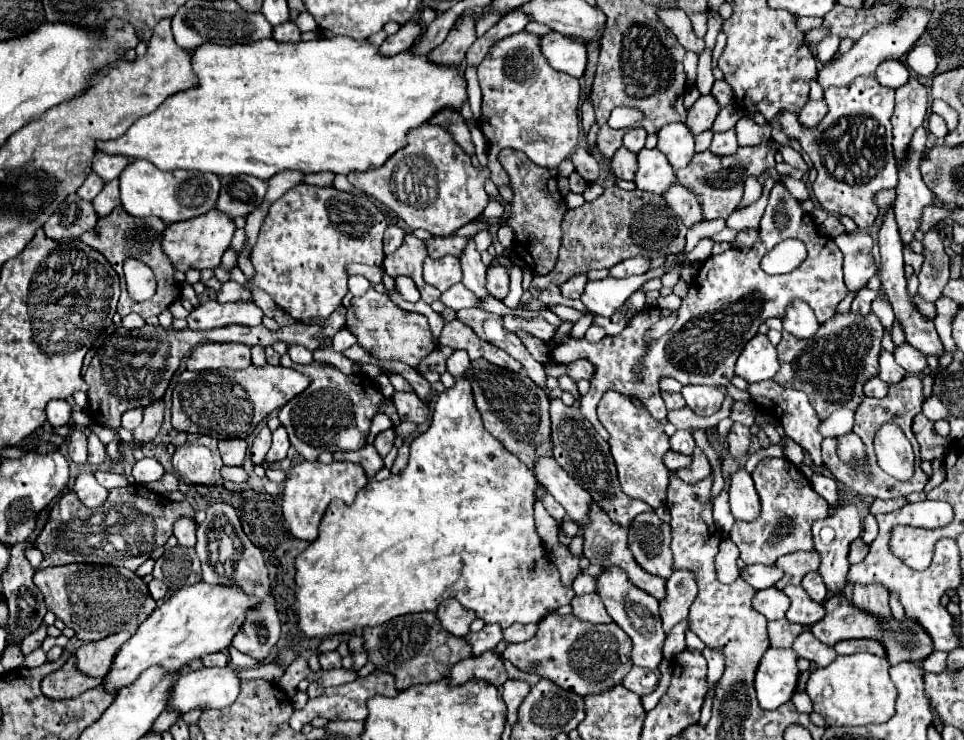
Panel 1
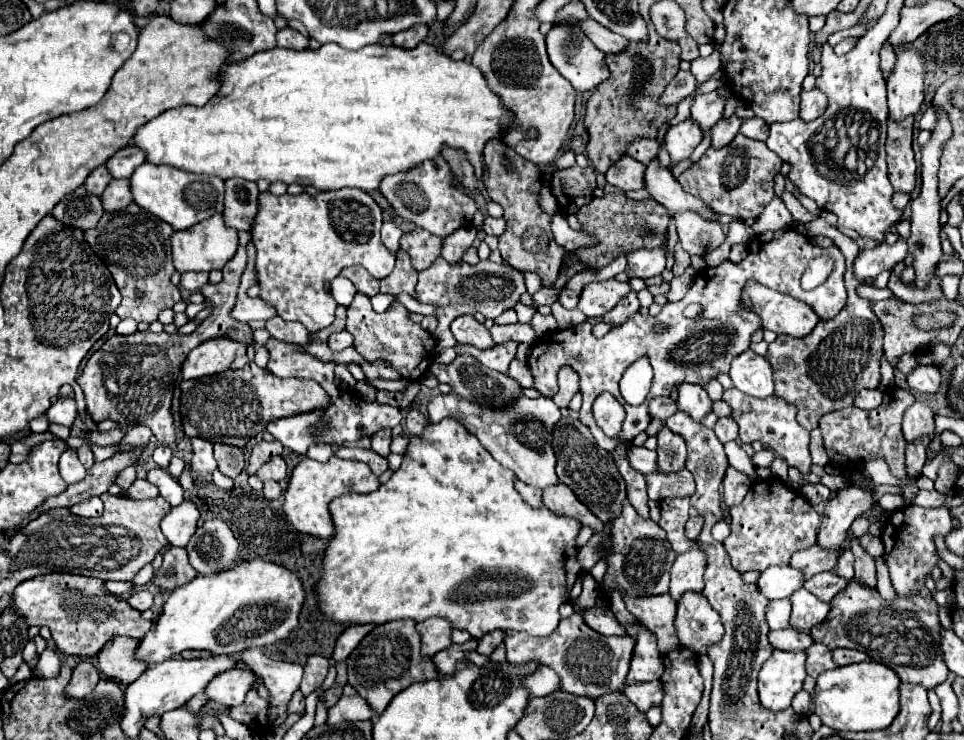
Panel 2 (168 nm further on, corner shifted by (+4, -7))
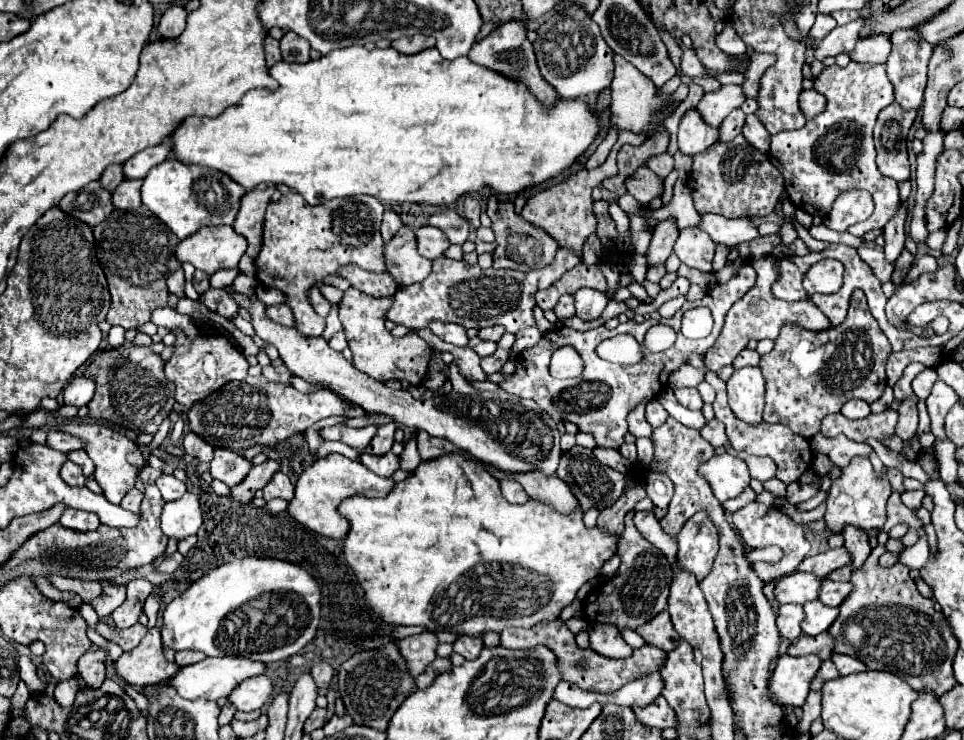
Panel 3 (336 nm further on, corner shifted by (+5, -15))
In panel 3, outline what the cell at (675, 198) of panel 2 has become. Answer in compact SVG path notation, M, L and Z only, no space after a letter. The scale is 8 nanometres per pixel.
M702 214L698 228L702 228L714 242L726 246L736 246L758 236L758 228L748 218L728 220L720 214Z

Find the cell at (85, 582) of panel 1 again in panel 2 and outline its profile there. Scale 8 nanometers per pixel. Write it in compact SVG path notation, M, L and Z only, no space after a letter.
M43 574L25 580L11 592L13 608L25 618L27 626L47 626L59 652L81 658L93 658L115 636L131 636L143 640L153 622L143 620L141 614L125 600L105 594L103 580L79 574Z

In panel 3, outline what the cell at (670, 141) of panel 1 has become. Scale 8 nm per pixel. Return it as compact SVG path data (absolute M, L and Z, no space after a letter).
M690 110L684 114L678 126L678 148L682 154L696 156L708 150L718 140L718 130L710 128L698 114L698 110Z

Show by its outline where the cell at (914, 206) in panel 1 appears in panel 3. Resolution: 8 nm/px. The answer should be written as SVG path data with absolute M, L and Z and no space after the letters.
M890 104L886 110L880 112L878 124L874 128L878 170L896 182L910 180L906 138L916 120L916 114L916 110L906 112L900 110L898 104Z

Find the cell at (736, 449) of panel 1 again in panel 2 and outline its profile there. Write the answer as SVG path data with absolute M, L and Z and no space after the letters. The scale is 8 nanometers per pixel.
M729 416L719 418L713 430L715 430L717 438L719 438L723 444L729 442L729 440L735 440L735 438L737 438L737 424L735 424L735 420L729 418Z

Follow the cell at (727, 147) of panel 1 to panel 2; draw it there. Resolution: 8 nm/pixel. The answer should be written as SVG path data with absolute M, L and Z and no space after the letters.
M733 114L731 118L721 118L715 126L709 128L709 134L711 134L711 146L713 148L723 148L725 144L729 144L735 134L739 132L739 126L741 126L741 118L737 114Z

